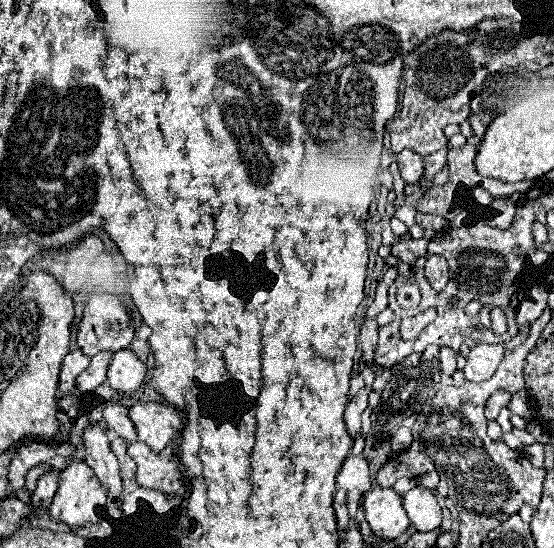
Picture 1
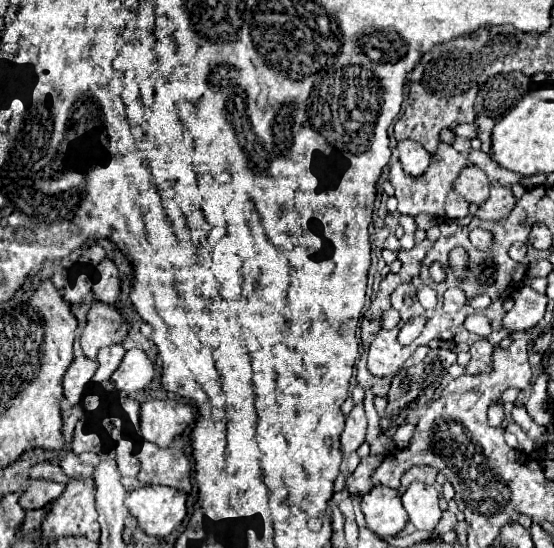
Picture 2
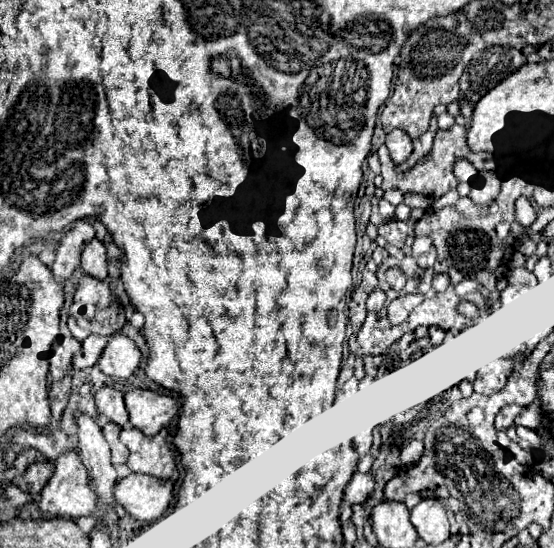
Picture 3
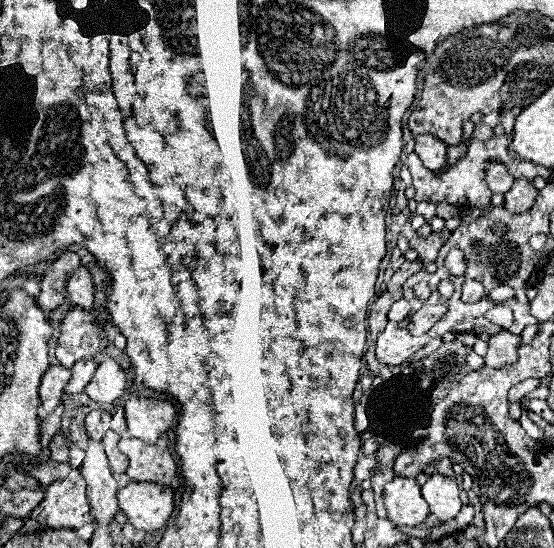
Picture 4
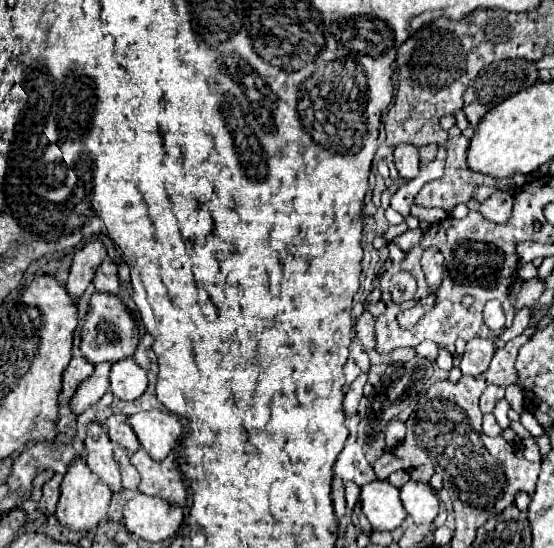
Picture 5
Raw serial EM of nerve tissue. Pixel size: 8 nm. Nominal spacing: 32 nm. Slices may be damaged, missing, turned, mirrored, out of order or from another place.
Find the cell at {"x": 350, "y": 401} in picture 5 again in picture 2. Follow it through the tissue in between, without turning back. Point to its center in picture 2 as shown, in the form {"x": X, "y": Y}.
{"x": 353, "y": 436}

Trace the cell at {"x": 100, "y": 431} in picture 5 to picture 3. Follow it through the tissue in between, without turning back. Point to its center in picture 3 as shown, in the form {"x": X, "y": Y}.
{"x": 96, "y": 455}

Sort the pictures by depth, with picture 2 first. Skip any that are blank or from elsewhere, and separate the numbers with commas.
2, 4, 3, 1, 5

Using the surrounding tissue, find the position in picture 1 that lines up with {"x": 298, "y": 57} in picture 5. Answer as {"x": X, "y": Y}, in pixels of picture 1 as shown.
{"x": 302, "y": 65}

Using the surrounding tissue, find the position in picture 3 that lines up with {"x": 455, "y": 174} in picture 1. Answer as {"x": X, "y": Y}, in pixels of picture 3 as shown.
{"x": 442, "y": 153}

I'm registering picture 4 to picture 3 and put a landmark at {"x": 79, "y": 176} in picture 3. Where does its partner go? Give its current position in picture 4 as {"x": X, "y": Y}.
{"x": 62, "y": 200}

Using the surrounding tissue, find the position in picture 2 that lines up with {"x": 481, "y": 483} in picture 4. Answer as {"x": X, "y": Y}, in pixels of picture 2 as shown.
{"x": 461, "y": 493}

